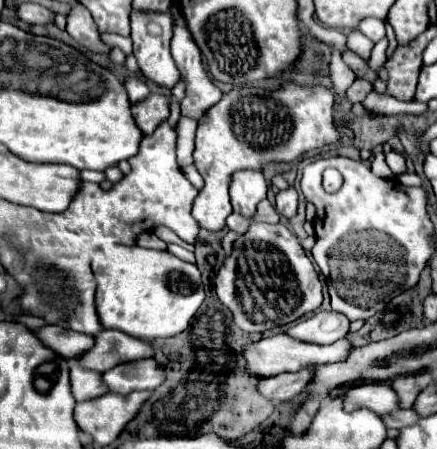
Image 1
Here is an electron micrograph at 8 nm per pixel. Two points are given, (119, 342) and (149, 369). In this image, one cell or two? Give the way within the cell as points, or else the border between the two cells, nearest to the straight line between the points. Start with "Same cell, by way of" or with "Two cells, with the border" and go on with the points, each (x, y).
Two cells, with the border (102, 375), (121, 364), (153, 357)

